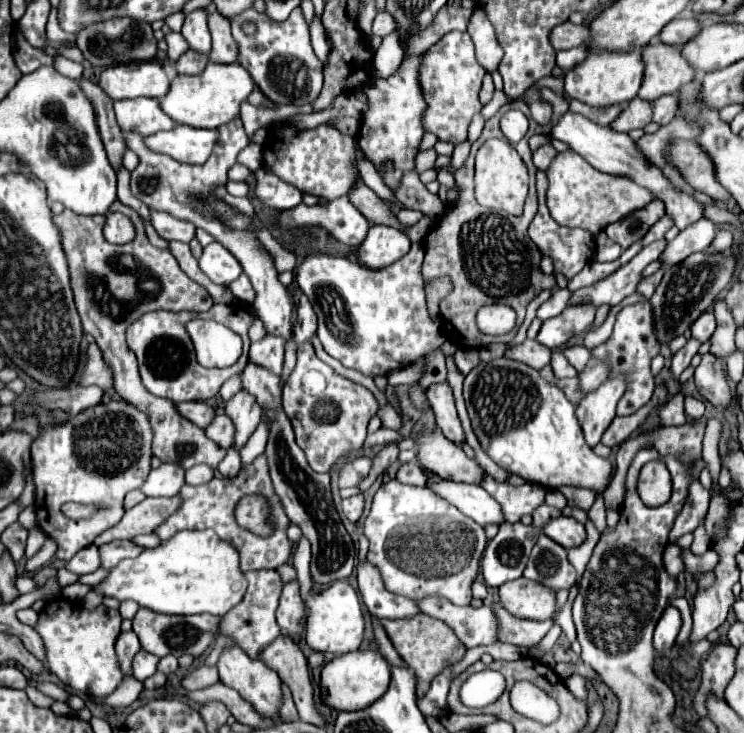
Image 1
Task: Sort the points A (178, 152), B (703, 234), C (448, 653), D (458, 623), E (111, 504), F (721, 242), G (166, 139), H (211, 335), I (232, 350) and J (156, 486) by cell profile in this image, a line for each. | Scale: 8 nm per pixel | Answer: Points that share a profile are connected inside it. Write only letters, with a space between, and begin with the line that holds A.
A G
B
C
D
E
F
H I
J

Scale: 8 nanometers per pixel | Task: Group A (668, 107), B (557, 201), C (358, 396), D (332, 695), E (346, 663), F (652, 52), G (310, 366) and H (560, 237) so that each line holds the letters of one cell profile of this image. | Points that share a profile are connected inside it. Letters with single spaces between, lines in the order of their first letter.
A
B
C G
D E
F
H

